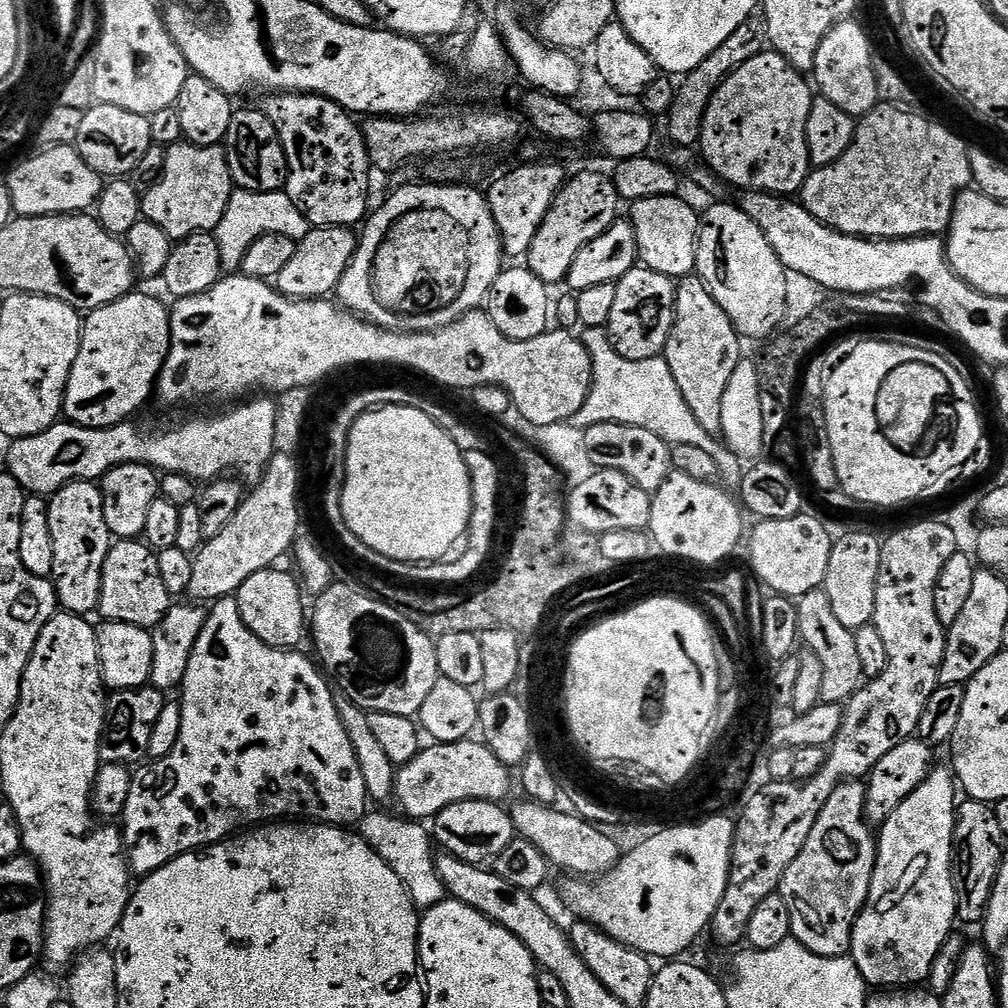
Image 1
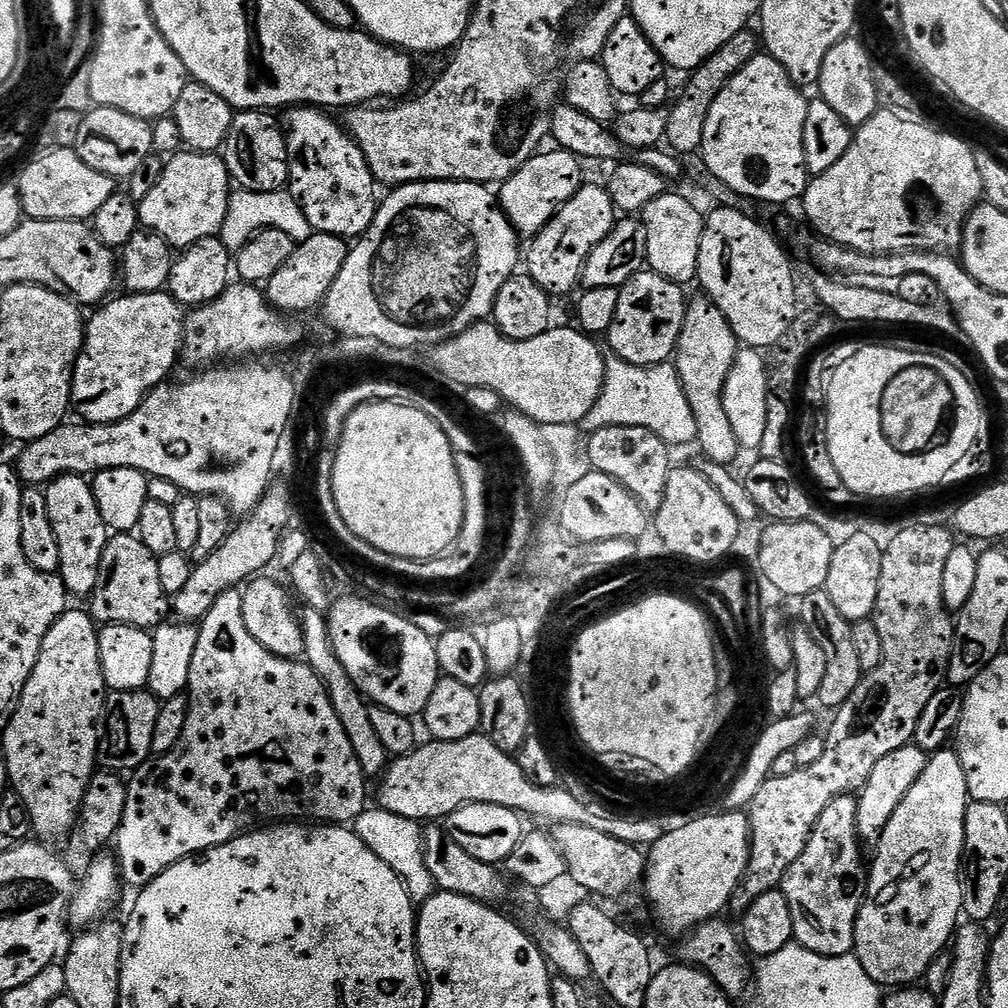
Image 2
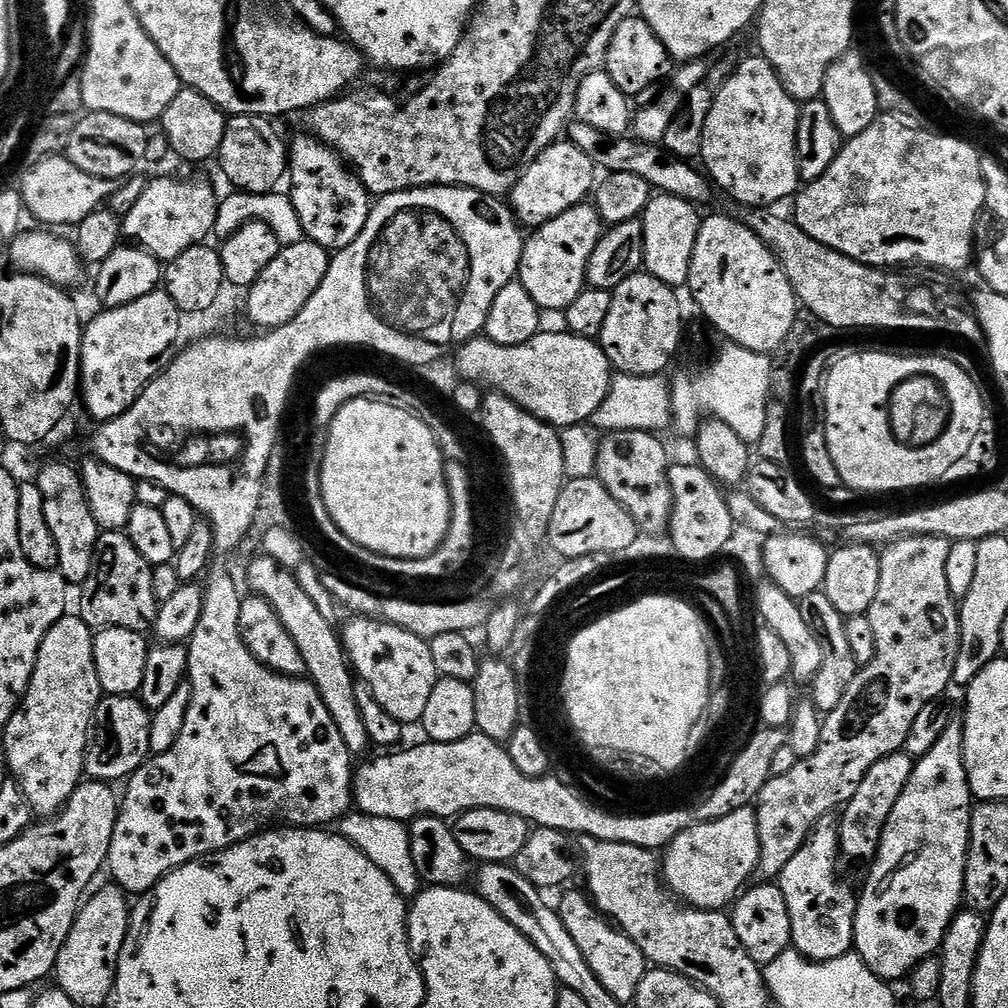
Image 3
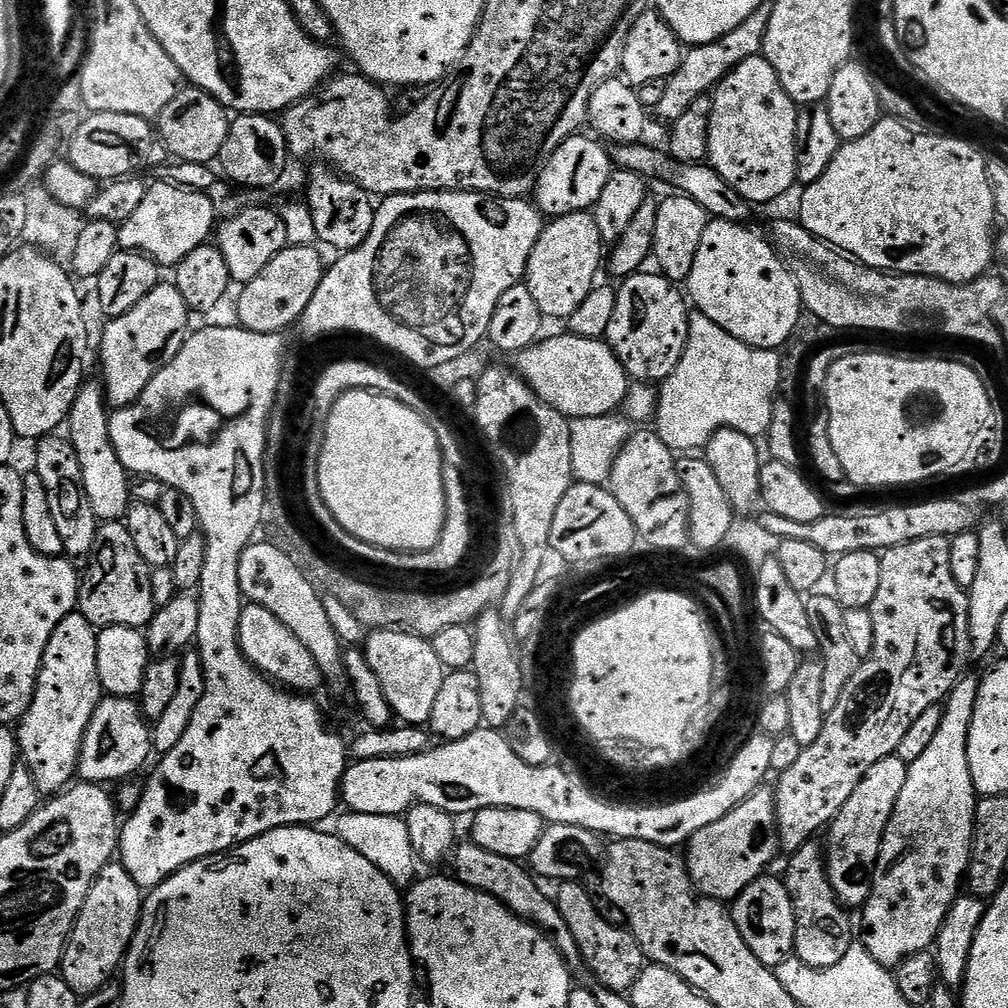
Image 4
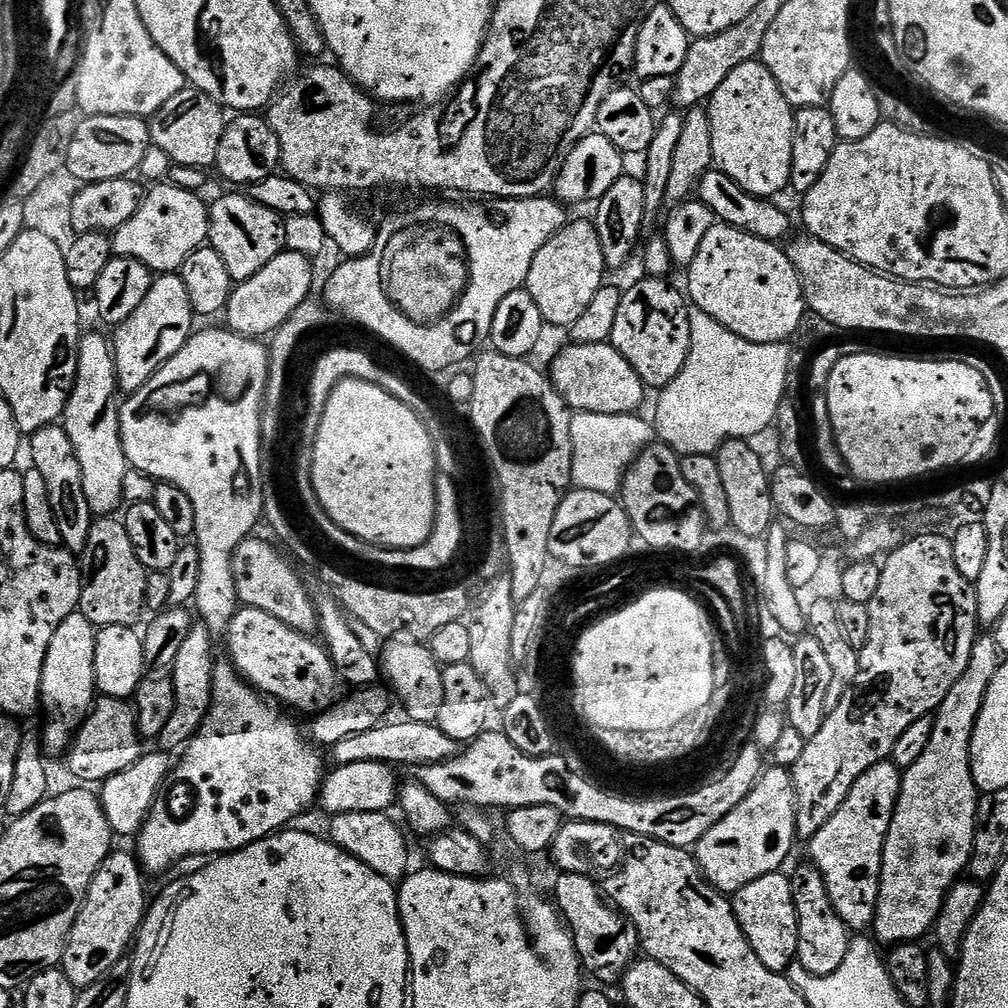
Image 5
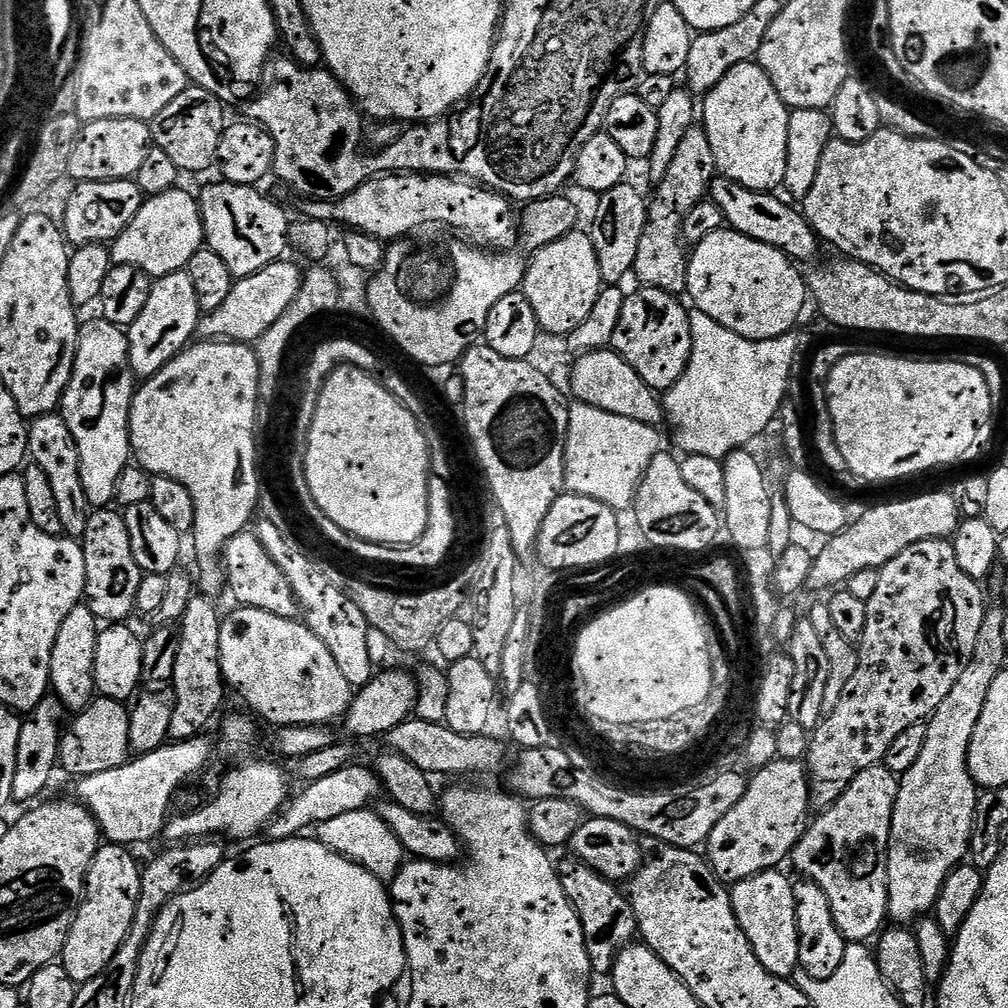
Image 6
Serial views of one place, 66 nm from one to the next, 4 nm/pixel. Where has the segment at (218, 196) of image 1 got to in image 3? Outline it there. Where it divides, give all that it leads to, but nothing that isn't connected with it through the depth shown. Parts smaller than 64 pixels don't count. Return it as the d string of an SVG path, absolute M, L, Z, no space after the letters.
M164 176L161 180L148 180L146 190L129 212L123 213L122 232L129 241L155 253L162 262L178 258L182 250L203 244L213 235L220 200L208 184L200 180L171 180Z

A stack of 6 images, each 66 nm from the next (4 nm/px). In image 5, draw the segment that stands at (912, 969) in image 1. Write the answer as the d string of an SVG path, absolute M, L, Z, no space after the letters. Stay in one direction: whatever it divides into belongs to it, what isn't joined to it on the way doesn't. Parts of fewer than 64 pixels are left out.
M977 635L962 678L950 686L950 694L946 694L934 713L930 743L922 750L922 758L903 773L900 797L882 854L874 921L874 936L881 945L911 944L924 938L920 936L927 932L929 935L946 894L961 879L972 859L978 789L972 777L972 759L968 751L986 690L990 682L994 682L994 674L998 674L1001 663L1002 653L995 635Z

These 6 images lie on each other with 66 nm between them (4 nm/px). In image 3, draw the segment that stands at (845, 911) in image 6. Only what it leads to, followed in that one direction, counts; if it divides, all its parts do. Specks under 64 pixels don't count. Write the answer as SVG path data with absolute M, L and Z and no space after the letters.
M901 750L874 762L862 778L862 786L850 798L850 802L845 804L842 809L842 815L839 817L840 826L840 854L846 861L852 864L864 864L875 860L877 852L880 850L880 839L882 830L890 818L890 810L894 810L894 802L902 798L902 790L906 790L906 782L910 782L910 774L914 767L913 757L907 752Z

